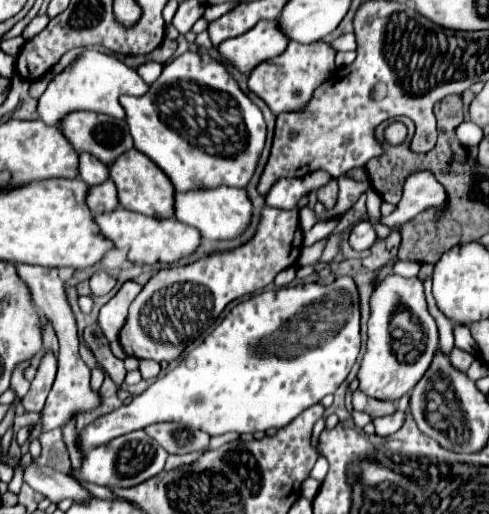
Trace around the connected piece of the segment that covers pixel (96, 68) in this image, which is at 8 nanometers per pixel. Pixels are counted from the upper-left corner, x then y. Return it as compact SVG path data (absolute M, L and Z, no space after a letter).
M89 49L89 51L83 51L73 61L73 65L69 65L67 69L63 69L59 75L51 79L51 83L47 85L47 91L39 99L37 111L47 125L57 125L57 121L61 121L61 117L65 117L65 113L71 113L73 109L89 109L95 113L107 113L111 117L123 119L125 111L119 105L119 97L121 95L137 97L145 93L145 89L149 89L149 85L135 73L135 69L127 67L113 55Z

